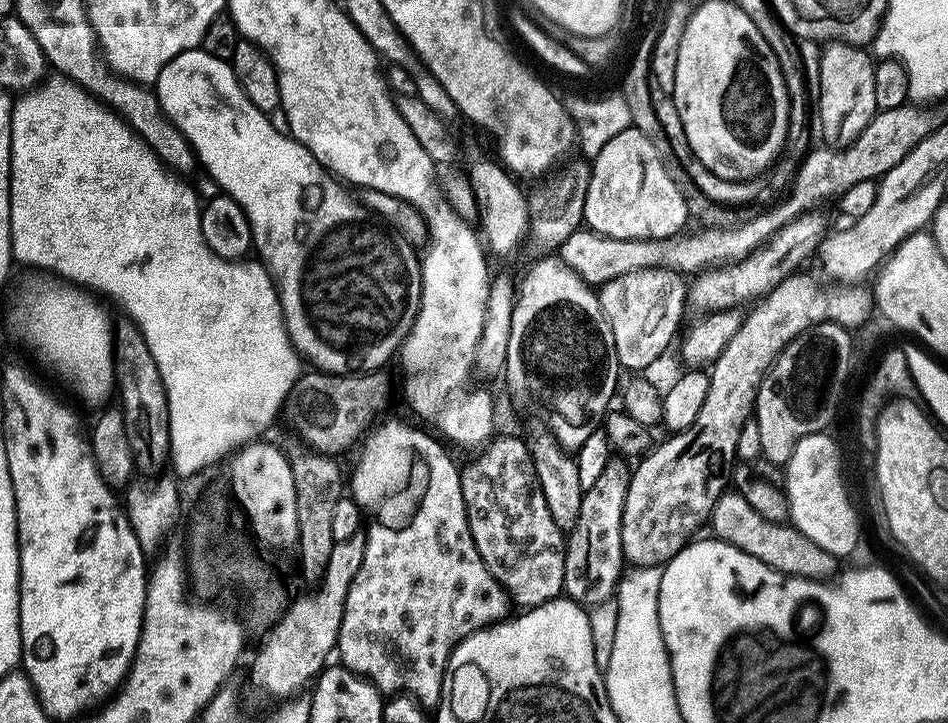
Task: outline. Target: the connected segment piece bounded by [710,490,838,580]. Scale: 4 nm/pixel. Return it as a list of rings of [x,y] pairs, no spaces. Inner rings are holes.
[[[735,490],[725,491],[723,495],[720,495],[720,497],[716,499],[716,504],[713,505],[710,511],[710,523],[711,522],[711,535],[715,537],[715,539],[725,540],[730,546],[738,546],[738,550],[742,550],[746,554],[758,558],[758,562],[770,566],[776,572],[783,572],[786,576],[801,576],[807,580],[825,580],[837,575],[837,556],[830,554],[826,550],[822,550],[816,542],[810,542],[810,540],[791,523],[762,518],[762,514],[758,514],[758,510],[754,510],[754,506],[750,506],[750,502],[746,502],[746,498],[742,498],[740,493]]]

